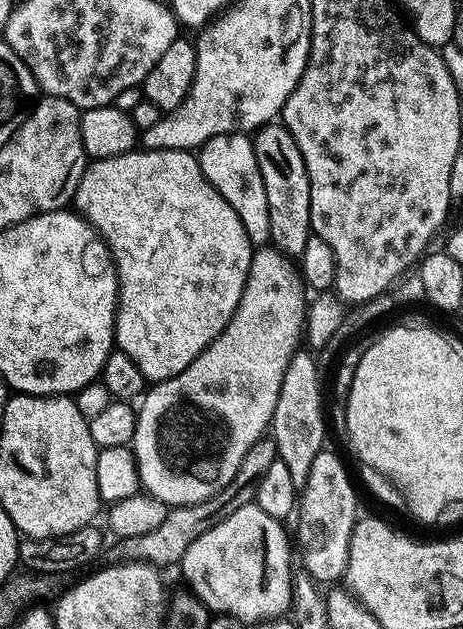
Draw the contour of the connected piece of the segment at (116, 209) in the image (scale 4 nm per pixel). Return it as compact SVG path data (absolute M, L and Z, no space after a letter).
M149 148L126 152L120 156L110 156L104 160L91 160L82 169L78 180L74 185L74 207L106 244L108 252L111 253L111 263L115 266L115 277L119 279L119 298L115 310L115 344L118 351L129 354L129 358L137 362L137 370L141 370L144 381L158 382L181 374L181 370L185 370L185 366L189 366L193 358L200 356L221 335L241 302L241 294L245 290L251 265L253 245L247 236L245 226L241 226L237 210L233 210L233 206L229 206L229 202L225 202L225 198L221 198L221 194L217 194L214 186L207 181L198 159L190 151L178 148Z

